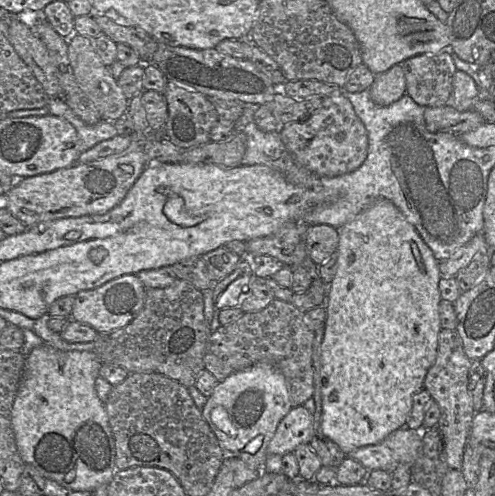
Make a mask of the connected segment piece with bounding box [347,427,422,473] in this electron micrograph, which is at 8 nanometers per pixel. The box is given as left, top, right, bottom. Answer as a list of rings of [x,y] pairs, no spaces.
[[[402,427],[380,443],[357,448],[347,456],[361,463],[369,472],[380,469],[391,473],[400,463],[413,466],[421,450],[421,431]]]

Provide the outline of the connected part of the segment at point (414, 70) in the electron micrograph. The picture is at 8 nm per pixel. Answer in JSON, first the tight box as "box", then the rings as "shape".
{"box":[399,51,457,107],"shape":[[[442,51],[438,54],[420,54],[399,63],[404,71],[406,94],[423,107],[448,105],[453,91],[453,78],[457,71],[452,56]]]}

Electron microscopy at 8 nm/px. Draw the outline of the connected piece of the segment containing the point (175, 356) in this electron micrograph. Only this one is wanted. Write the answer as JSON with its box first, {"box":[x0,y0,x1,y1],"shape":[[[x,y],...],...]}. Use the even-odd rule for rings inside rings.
{"box":[94,279,211,388],"shape":[[[177,279],[165,288],[146,289],[144,306],[137,316],[123,328],[99,333],[94,351],[103,364],[123,367],[129,374],[160,373],[188,388],[195,386],[205,369],[204,355],[211,333],[204,316],[202,291]]]}

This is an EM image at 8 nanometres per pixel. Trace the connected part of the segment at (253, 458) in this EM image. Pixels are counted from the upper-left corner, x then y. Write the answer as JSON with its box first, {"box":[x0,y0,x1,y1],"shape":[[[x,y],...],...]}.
{"box":[201,363,292,473],"shape":[[[258,363],[218,382],[201,412],[226,455],[238,457],[262,473],[269,442],[292,407],[283,374],[269,363]]]}

